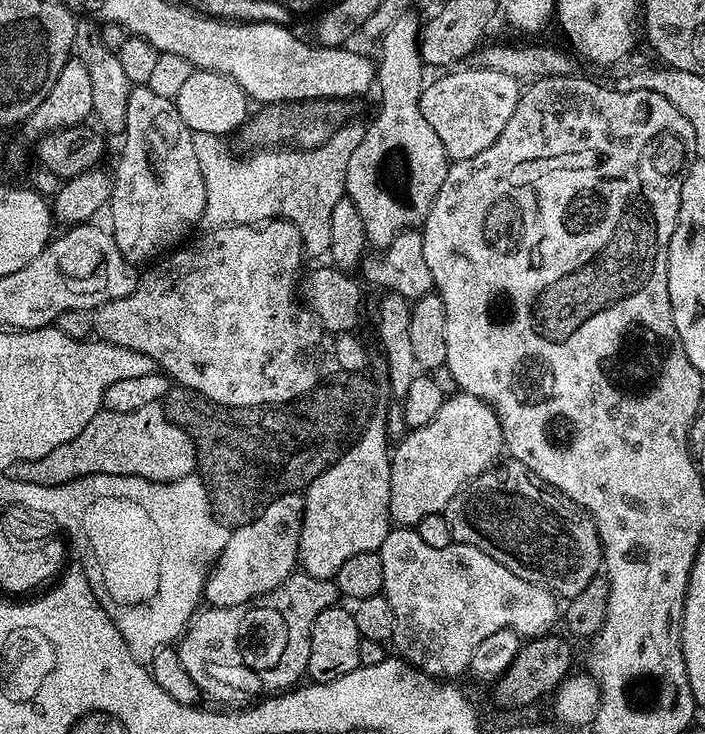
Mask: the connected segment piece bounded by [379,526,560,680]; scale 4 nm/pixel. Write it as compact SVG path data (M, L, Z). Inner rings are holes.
M394 526L389 529L379 553L383 570L382 594L394 611L393 649L398 650L401 659L433 679L452 680L466 672L471 667L478 643L498 630L509 628L522 638L535 638L545 635L555 620L557 623L560 605L555 593L519 578L477 547L453 542L450 546L435 549L423 542L413 527Z

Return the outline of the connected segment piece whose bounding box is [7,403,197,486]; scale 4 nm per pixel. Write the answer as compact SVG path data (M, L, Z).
M163 403L151 404L150 406L142 406L138 410L130 410L129 412L110 412L101 410L94 418L90 418L90 422L82 430L82 434L78 434L78 438L70 438L70 442L62 442L62 446L57 446L55 450L50 450L50 454L46 454L37 460L17 460L14 466L10 466L7 475L13 476L18 482L34 482L38 486L62 486L71 480L77 480L83 476L93 476L94 474L118 474L119 476L137 476L138 478L146 478L150 482L162 482L163 484L173 484L180 478L186 478L193 475L197 471L196 466L196 443L188 437L185 428L179 428L177 424L170 419L164 412Z

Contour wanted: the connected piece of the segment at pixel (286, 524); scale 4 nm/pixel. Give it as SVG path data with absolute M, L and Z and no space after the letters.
M288 492L271 500L246 526L231 529L222 554L216 557L204 581L203 599L214 608L242 606L286 582L298 568L298 538L303 517L303 495Z

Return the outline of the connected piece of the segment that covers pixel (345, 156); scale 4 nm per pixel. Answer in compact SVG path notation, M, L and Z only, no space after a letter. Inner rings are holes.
M363 123L347 124L337 128L325 144L316 148L297 150L284 146L279 150L256 150L245 160L234 156L221 137L193 132L195 153L205 176L203 227L211 230L231 224L257 225L266 220L289 220L298 226L309 257L327 257L330 217L334 206L345 199L346 166L350 166L350 154L354 154L358 142L362 142L365 130Z

